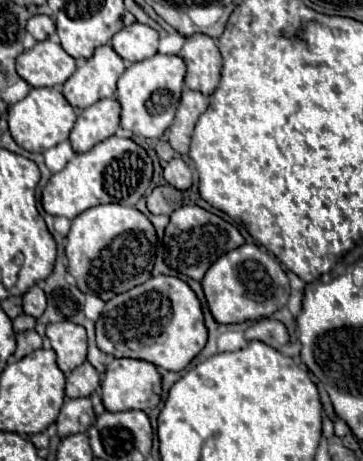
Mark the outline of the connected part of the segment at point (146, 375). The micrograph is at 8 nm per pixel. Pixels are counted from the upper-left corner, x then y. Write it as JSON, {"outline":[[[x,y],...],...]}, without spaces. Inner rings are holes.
{"outline":[[[113,359],[101,381],[101,399],[107,411],[129,411],[129,409],[153,409],[161,401],[161,375],[157,367],[137,359]]]}

